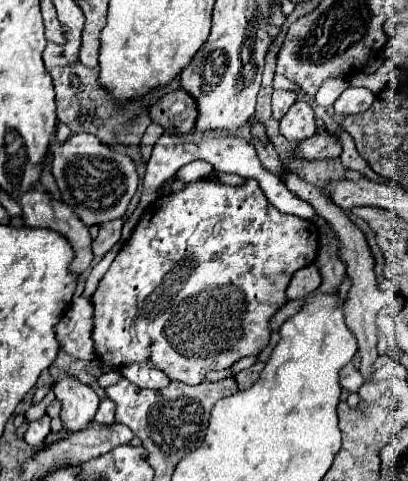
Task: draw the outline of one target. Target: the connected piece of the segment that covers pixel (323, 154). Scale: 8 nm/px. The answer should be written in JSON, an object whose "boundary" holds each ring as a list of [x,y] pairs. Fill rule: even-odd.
{"boundary":[[[316,133],[314,137],[302,141],[296,149],[298,157],[304,159],[334,159],[342,153],[340,141],[330,133]]]}

